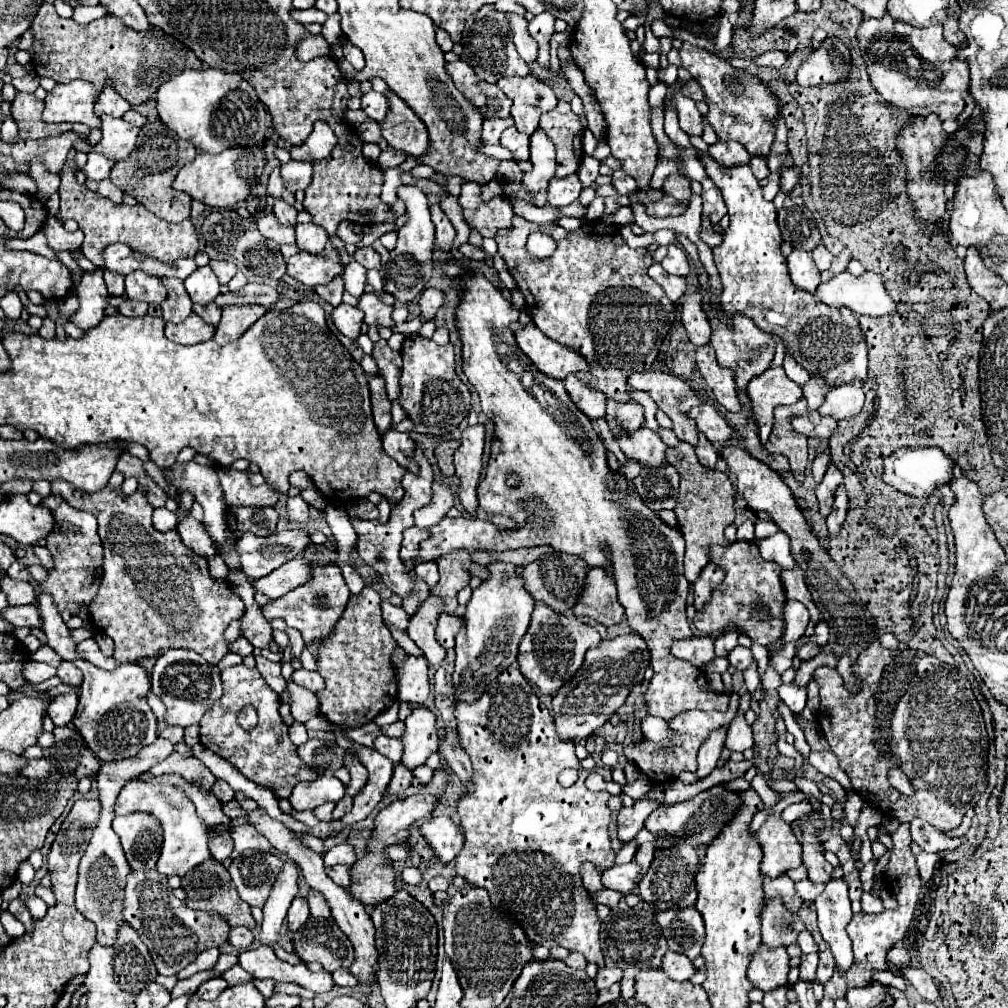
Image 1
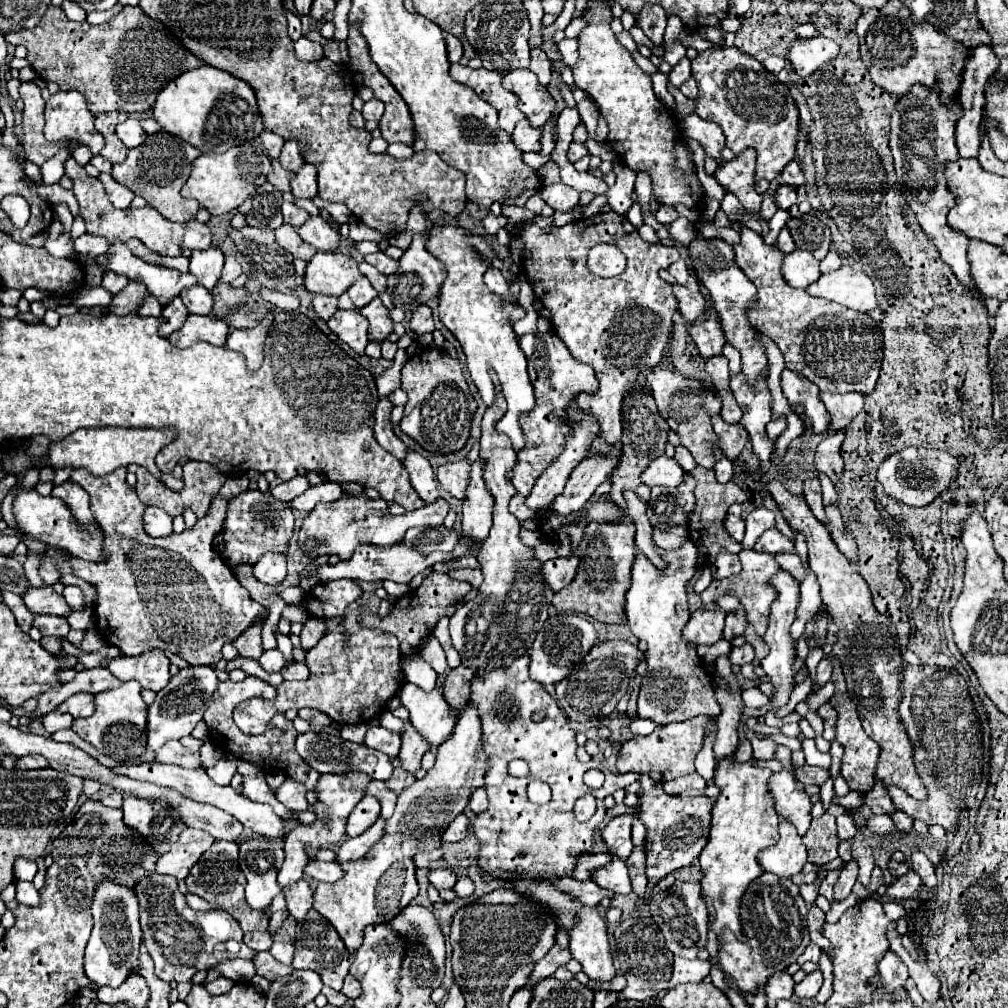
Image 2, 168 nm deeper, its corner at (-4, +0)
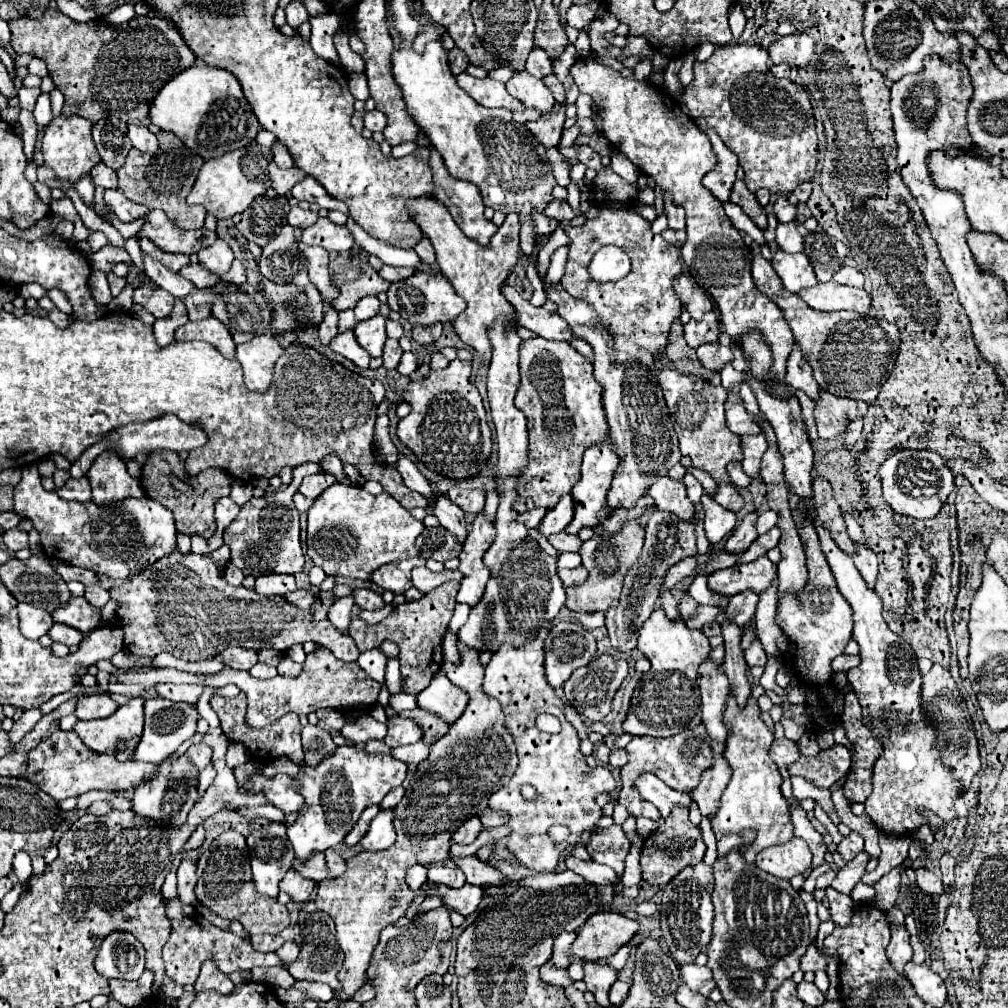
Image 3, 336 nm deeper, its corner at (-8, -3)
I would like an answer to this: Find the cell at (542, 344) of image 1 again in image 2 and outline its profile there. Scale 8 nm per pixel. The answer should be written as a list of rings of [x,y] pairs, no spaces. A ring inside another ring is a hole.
[[[538,332],[538,334],[526,334],[520,338],[520,348],[528,358],[528,374],[530,382],[534,382],[534,398],[536,406],[520,414],[520,428],[526,436],[526,446],[518,452],[518,464],[514,468],[514,478],[512,484],[518,494],[528,496],[536,478],[556,462],[556,458],[562,454],[566,438],[572,434],[572,422],[568,418],[568,404],[580,394],[596,394],[598,392],[598,380],[594,374],[594,368],[588,364],[578,362],[566,344],[552,332]],[[574,362],[574,366],[570,366]]]

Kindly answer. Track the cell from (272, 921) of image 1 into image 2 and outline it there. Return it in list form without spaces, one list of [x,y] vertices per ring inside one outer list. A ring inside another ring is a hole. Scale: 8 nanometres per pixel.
[[[346,772],[346,774],[321,774],[316,784],[316,798],[318,802],[312,806],[312,812],[316,814],[316,820],[312,824],[300,824],[298,828],[292,828],[286,836],[284,836],[284,864],[278,870],[278,884],[280,886],[290,886],[296,880],[300,880],[304,876],[304,866],[310,862],[310,854],[308,848],[316,848],[320,850],[326,844],[338,844],[342,840],[342,836],[346,834],[346,820],[350,816],[350,812],[354,810],[354,806],[362,800],[366,786],[372,778],[364,772]]]

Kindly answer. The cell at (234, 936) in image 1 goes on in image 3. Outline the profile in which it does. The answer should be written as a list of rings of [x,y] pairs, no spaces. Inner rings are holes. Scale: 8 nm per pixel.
[[[250,935],[250,943],[256,951],[268,953],[280,949],[284,945],[284,939],[280,935]]]

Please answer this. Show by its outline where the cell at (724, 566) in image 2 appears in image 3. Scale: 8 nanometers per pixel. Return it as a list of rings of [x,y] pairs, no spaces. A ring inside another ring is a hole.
[[[748,513],[742,519],[742,523],[738,525],[738,529],[728,537],[728,541],[724,543],[724,549],[730,551],[730,553],[746,551],[754,543],[754,539],[758,537],[754,523],[756,523],[756,513]]]

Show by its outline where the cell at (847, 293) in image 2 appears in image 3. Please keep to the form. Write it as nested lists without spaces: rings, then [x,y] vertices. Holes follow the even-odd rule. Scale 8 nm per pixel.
[[[836,281],[818,283],[798,293],[812,309],[818,311],[856,311],[866,315],[870,311],[870,295],[862,287],[848,287]]]

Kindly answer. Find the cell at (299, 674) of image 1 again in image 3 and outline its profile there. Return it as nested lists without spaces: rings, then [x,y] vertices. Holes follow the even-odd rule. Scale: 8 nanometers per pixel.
[[[284,657],[282,663],[278,665],[278,671],[284,677],[298,677],[300,671],[302,671],[302,665],[292,661],[292,659],[288,659],[288,657]]]

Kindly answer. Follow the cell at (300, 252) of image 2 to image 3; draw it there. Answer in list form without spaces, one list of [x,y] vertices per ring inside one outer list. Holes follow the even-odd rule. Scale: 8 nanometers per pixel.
[[[298,241],[298,249],[304,253],[304,257],[308,261],[310,281],[318,287],[324,301],[330,303],[334,299],[334,295],[338,295],[338,289],[332,285],[332,281],[328,277],[328,251],[322,247],[308,247],[302,241]]]

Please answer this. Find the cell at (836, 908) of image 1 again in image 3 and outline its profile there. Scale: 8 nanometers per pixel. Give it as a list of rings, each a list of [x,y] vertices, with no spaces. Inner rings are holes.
[[[866,851],[858,853],[852,861],[848,861],[848,865],[846,865],[844,869],[838,871],[836,879],[832,881],[832,887],[834,887],[838,893],[850,893],[850,891],[854,889],[854,885],[862,879],[868,859],[870,859],[870,857],[868,857]]]

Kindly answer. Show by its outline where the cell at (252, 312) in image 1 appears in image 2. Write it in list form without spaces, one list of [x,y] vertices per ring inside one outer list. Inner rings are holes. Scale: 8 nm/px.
[[[268,314],[258,328],[252,330],[232,330],[226,342],[226,348],[240,352],[246,358],[246,366],[250,372],[256,372],[264,360],[264,340],[270,332],[274,316]]]

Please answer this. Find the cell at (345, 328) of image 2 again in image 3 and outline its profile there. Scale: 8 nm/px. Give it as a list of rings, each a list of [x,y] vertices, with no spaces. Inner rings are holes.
[[[354,329],[342,331],[338,333],[332,341],[330,341],[330,349],[344,355],[346,359],[350,359],[352,363],[356,363],[358,367],[366,369],[370,363],[370,355],[366,355],[366,349],[354,339]]]

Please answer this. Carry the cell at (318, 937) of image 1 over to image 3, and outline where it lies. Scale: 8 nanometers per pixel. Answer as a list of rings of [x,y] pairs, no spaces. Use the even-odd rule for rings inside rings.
[[[308,901],[302,905],[300,909],[300,917],[298,917],[298,925],[300,925],[300,939],[302,939],[302,947],[300,947],[300,955],[294,963],[288,965],[288,971],[294,979],[308,979],[308,981],[324,981],[328,983],[336,993],[342,991],[342,985],[338,983],[338,971],[342,969],[342,949],[336,943],[336,929],[334,929],[334,921],[330,919],[330,915],[326,915],[324,911],[316,909],[314,901]]]

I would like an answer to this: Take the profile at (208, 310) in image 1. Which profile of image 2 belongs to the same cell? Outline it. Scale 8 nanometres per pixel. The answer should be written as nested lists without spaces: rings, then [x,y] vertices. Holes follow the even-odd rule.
[[[200,284],[184,288],[180,292],[180,298],[184,300],[184,304],[186,304],[186,308],[188,308],[190,314],[208,316],[210,310],[212,310],[212,294],[206,288],[202,288]]]

